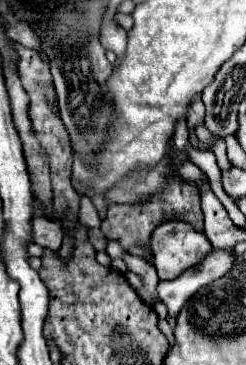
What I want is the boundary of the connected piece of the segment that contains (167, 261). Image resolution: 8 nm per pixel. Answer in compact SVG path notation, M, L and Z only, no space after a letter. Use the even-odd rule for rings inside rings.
M168 220L160 224L156 232L152 232L150 248L160 280L178 278L212 252L210 240L180 220Z

